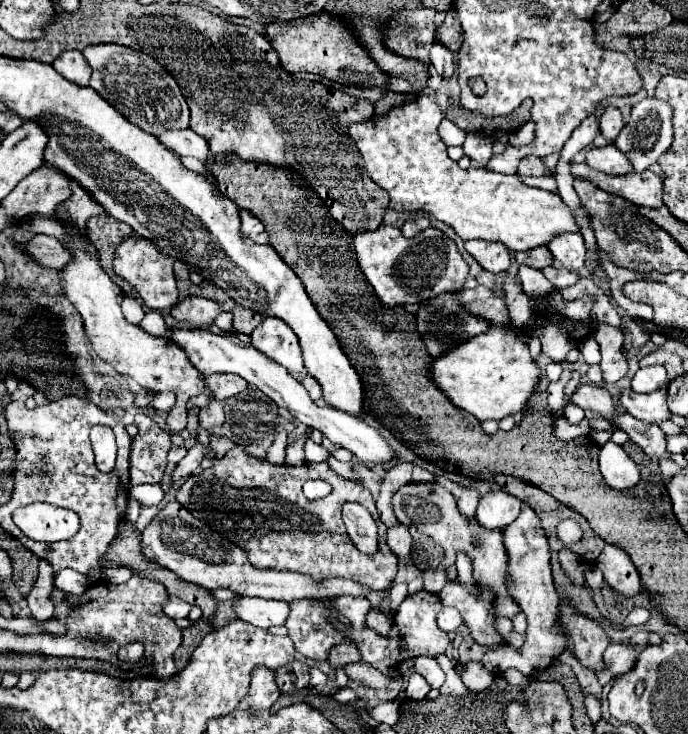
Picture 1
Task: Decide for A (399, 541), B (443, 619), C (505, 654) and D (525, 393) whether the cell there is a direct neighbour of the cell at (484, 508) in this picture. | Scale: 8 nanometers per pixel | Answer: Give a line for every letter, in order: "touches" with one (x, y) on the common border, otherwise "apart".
A: apart
B: apart
C: touches (516, 518)
D: apart

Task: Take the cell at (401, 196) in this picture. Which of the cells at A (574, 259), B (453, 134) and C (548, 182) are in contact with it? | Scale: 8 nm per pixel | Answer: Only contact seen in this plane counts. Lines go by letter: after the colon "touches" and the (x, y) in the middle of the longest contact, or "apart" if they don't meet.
A: touches (562, 233)
B: touches (440, 136)
C: touches (536, 186)

